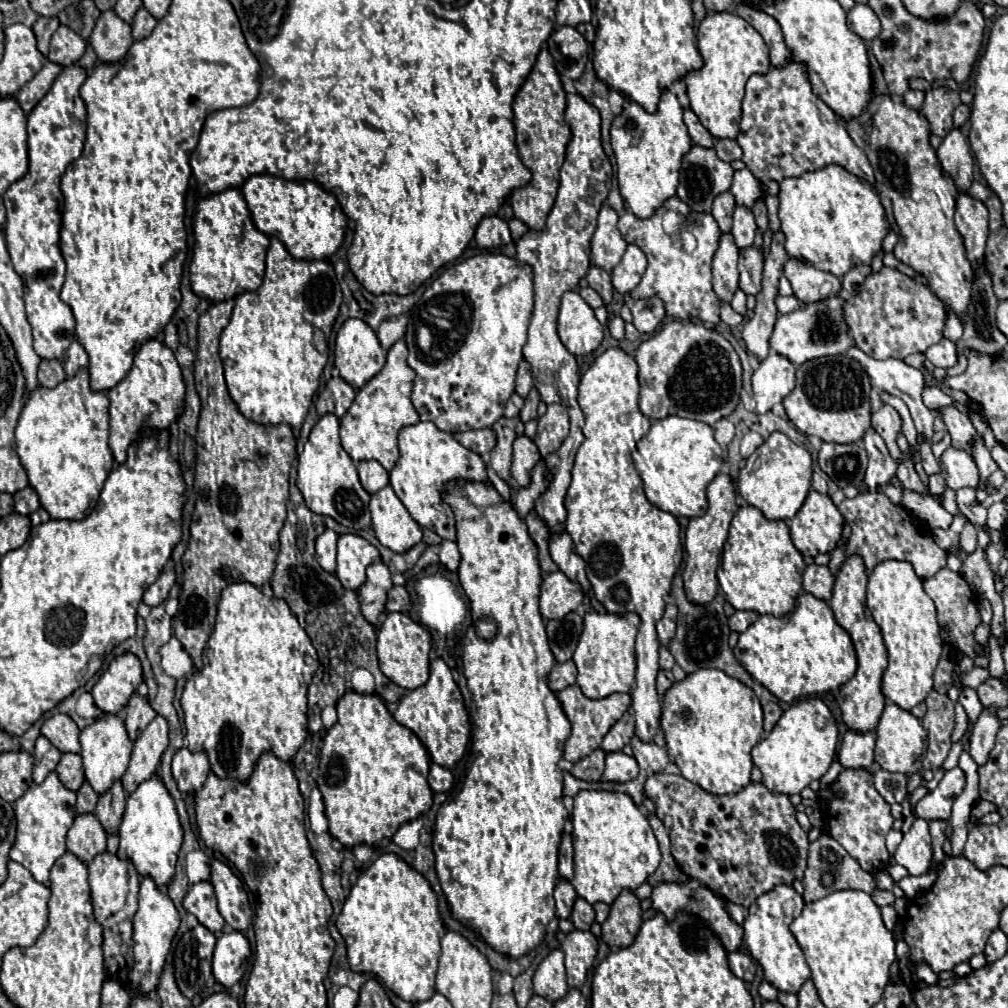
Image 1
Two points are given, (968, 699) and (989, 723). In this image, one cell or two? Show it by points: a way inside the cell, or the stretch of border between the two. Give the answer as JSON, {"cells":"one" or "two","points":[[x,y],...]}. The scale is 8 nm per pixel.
{"cells":"two","points":[[971,726],[975,725],[975,722],[977,722],[979,716],[982,714],[984,707]]}

